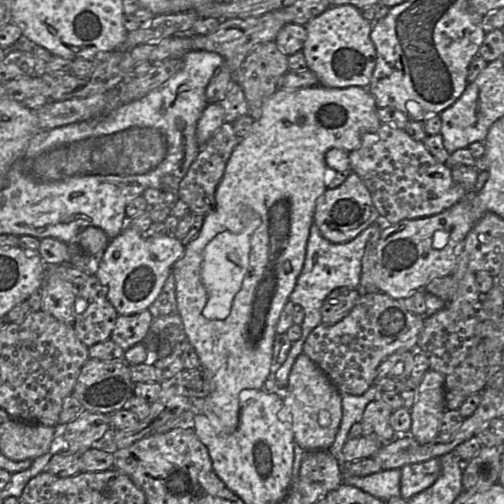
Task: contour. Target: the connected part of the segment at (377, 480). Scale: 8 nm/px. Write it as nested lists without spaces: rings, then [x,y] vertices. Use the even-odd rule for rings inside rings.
[[[382,470],[369,476],[343,476],[344,484],[356,487],[384,502],[400,497],[401,470]]]

